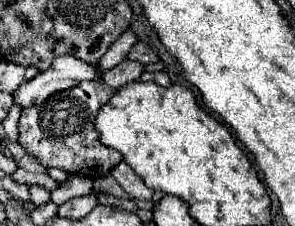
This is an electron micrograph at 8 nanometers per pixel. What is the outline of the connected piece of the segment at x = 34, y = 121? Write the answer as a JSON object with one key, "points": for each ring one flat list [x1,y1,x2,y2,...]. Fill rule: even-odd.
{"points":[[80,82,72,90,56,92,40,106,24,108,18,122,18,144,46,168,60,168,68,174,86,178,100,178,122,162,122,154,100,142,100,134,94,128,98,110,112,98,116,90,98,82]]}

